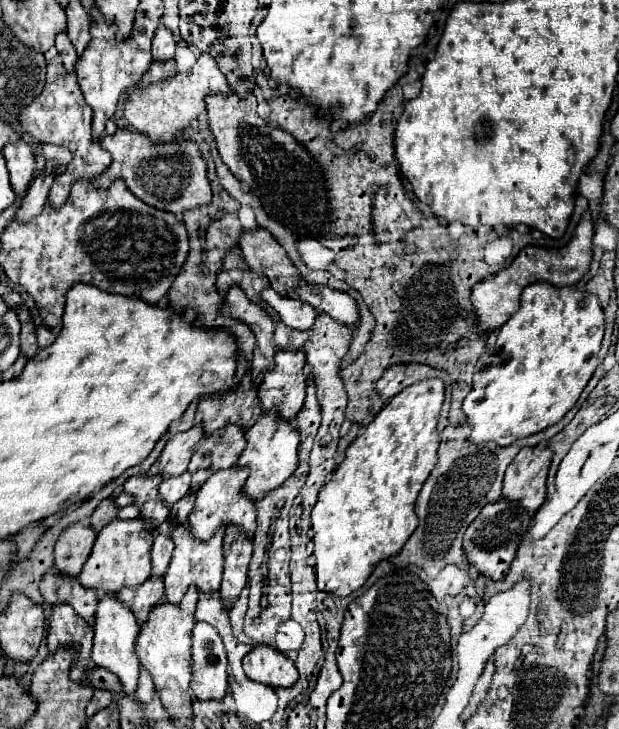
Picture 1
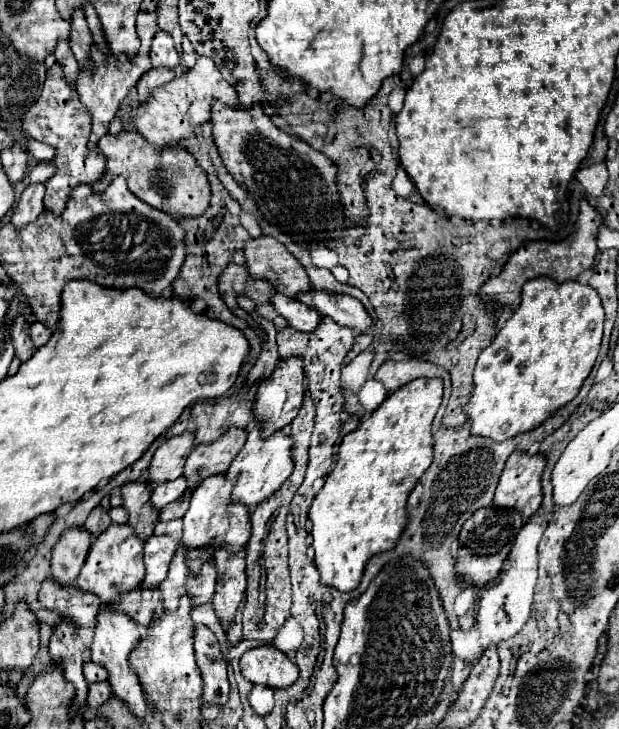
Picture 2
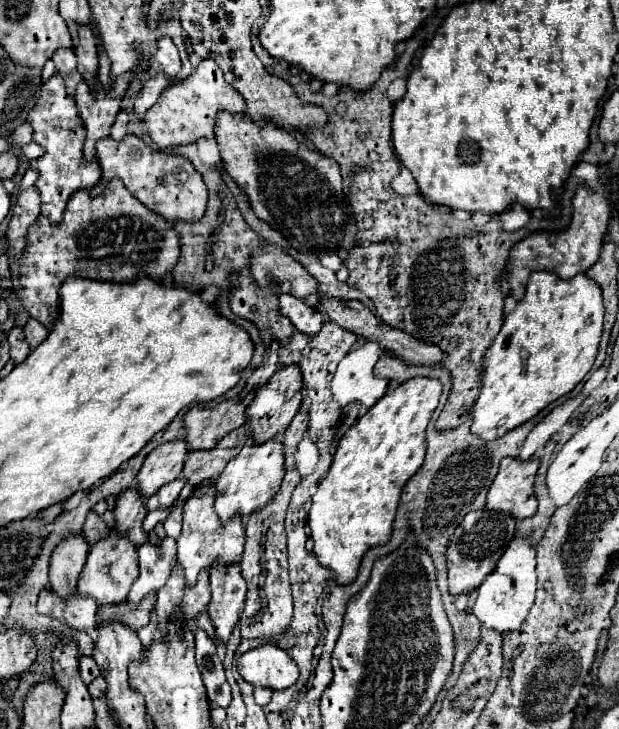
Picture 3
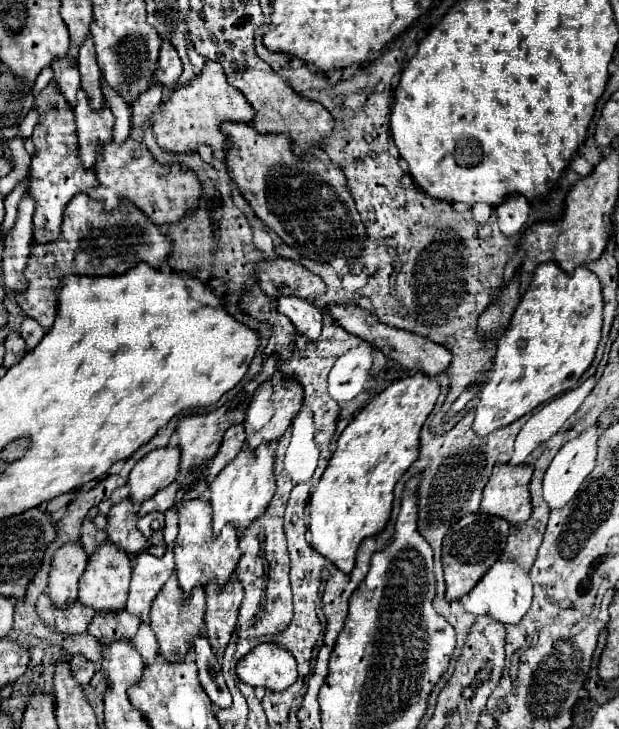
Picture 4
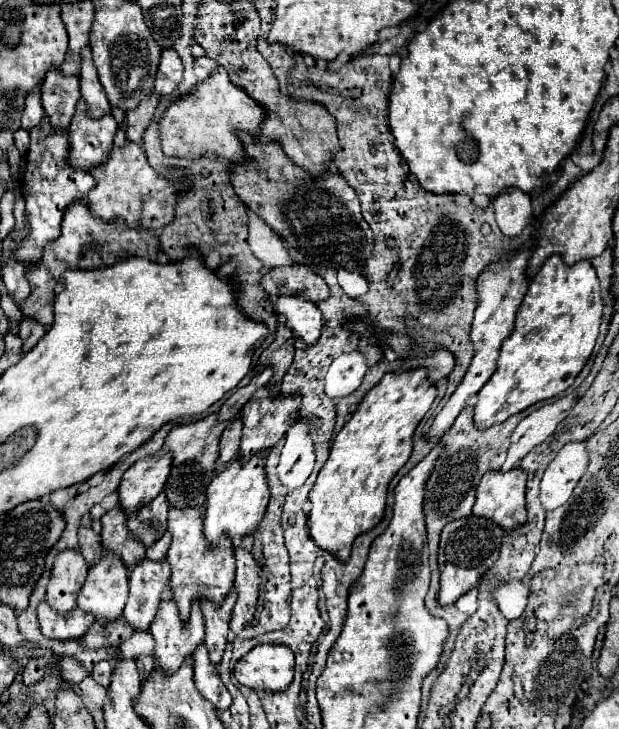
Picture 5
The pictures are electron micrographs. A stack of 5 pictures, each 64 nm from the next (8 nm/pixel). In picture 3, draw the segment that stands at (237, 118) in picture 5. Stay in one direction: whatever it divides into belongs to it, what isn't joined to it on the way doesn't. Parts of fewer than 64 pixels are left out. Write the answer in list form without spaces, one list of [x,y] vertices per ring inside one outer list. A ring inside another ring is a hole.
[[[202,60],[188,78],[170,84],[148,114],[144,114],[144,132],[158,148],[190,144],[202,136],[214,136],[214,120],[220,110],[228,110],[232,114],[244,112],[244,98],[224,80],[214,60]]]

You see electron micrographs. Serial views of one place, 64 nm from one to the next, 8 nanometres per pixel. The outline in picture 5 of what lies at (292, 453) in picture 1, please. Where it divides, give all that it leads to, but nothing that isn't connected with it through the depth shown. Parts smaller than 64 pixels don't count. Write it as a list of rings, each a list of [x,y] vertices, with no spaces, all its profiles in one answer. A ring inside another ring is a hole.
[[[254,456],[246,464],[242,462],[242,458],[236,458],[210,482],[206,490],[206,518],[204,518],[204,534],[210,546],[214,546],[222,538],[222,534],[228,534],[234,542],[238,542],[240,538],[256,530],[256,524],[262,520],[270,500],[270,486],[266,480],[264,464],[266,460],[262,456]]]

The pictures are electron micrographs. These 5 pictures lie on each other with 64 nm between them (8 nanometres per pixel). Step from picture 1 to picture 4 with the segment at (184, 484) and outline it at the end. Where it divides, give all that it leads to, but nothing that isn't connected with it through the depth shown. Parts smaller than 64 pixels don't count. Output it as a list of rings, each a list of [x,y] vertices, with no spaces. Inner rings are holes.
[[[172,482],[168,488],[160,490],[156,496],[154,496],[154,502],[156,502],[156,510],[160,512],[166,512],[172,504],[174,504],[174,498],[176,498],[176,492],[178,492],[180,484],[178,482]]]

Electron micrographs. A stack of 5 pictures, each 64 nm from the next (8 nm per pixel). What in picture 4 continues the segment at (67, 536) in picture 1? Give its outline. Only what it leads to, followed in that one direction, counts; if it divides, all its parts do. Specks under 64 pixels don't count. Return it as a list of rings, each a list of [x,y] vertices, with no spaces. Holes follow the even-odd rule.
[[[68,542],[52,556],[48,594],[56,606],[68,606],[78,596],[78,580],[84,574],[88,554],[80,542]]]

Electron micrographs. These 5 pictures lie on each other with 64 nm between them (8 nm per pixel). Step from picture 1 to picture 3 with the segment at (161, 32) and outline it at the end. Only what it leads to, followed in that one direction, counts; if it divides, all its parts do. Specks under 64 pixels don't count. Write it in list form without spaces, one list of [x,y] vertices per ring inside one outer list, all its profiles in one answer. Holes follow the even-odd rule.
[[[160,36],[158,48],[152,54],[152,60],[148,62],[148,74],[156,76],[158,72],[164,72],[164,74],[174,78],[180,72],[180,68],[182,68],[182,64],[180,64],[178,48],[170,40],[170,36]]]

